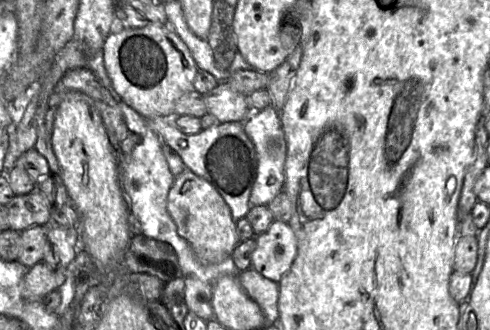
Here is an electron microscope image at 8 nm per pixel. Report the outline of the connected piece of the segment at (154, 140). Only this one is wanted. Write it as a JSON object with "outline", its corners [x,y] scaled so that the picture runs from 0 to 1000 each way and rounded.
{"outline":[[[210,155],[182,185],[178,206],[188,215],[204,255],[231,291],[247,333],[263,400],[286,412],[286,433],[271,448],[263,494],[253,509],[245,509],[245,527],[249,530],[253,570],[267,606],[271,645],[288,679],[288,709],[347,739],[361,773],[376,836],[400,839],[429,861],[437,861],[443,845],[459,833],[482,836],[488,824],[471,776],[445,800],[414,797],[400,776],[386,736],[363,712],[359,685],[341,639],[341,597],[357,536],[347,521],[333,470],[331,427],[302,385],[298,361],[251,309],[231,276],[227,242],[214,212]]]}

